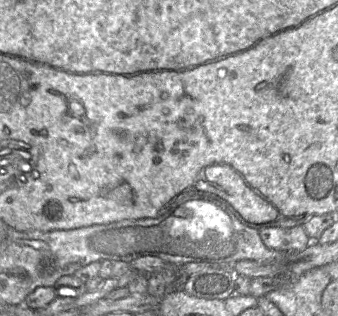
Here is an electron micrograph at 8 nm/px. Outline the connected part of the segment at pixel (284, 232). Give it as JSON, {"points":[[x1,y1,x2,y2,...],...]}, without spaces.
{"points":[[303,225,291,228,267,227,258,231,268,248,282,253,302,251,312,242]]}

